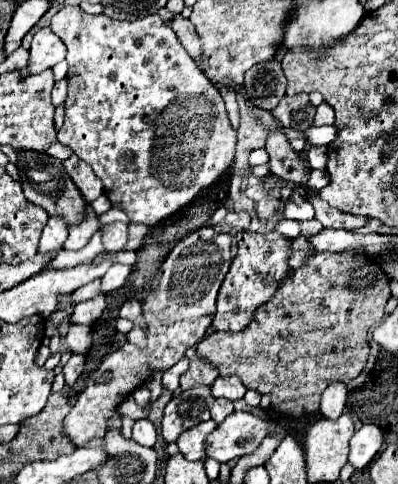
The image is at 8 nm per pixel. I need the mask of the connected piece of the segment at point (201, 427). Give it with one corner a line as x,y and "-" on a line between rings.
207,420
207,422
201,422
193,428
189,428
187,432
183,432
179,438
177,438
177,446
179,446
179,452
187,458
187,460
203,460
205,458
205,438
215,430
215,422
213,420

